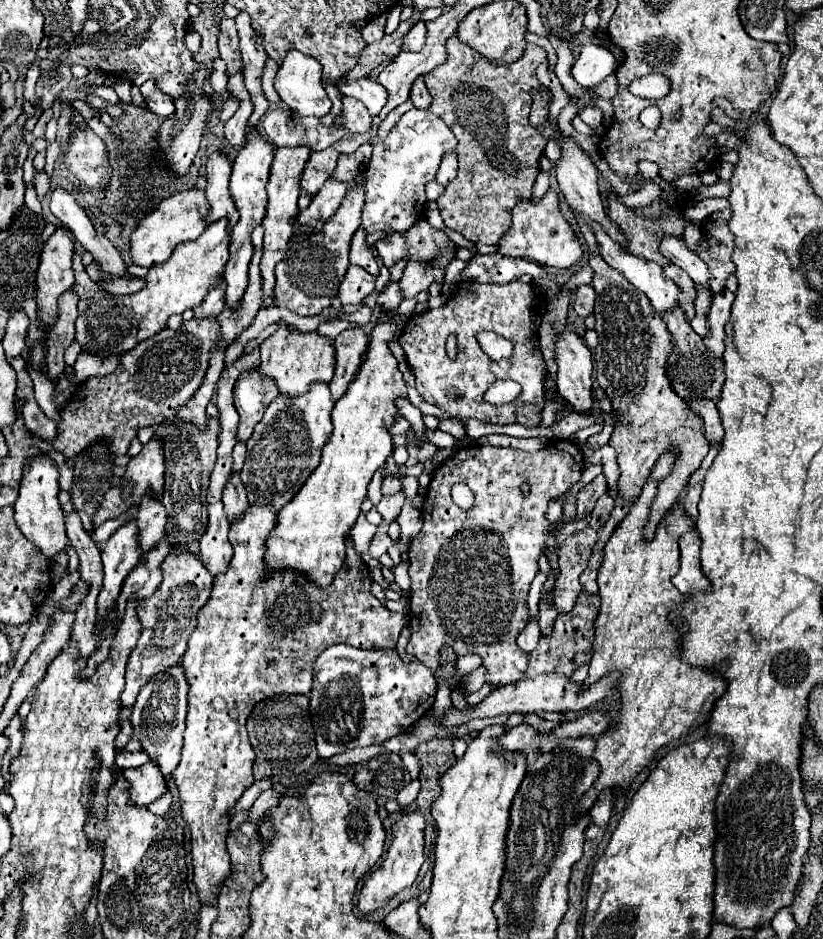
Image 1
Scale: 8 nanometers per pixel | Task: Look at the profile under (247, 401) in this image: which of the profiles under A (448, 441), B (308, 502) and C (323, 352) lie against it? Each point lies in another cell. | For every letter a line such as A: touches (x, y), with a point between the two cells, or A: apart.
A: apart
B: apart
C: touches (270, 377)

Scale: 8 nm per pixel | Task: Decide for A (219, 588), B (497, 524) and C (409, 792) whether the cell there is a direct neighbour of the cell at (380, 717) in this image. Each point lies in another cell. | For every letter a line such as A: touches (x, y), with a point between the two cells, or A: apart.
A: touches (348, 645)
B: touches (426, 664)
C: apart

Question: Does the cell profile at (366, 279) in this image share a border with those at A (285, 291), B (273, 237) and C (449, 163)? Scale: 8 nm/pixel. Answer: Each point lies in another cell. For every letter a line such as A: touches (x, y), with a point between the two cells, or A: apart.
A: touches (342, 279)
B: apart
C: apart

